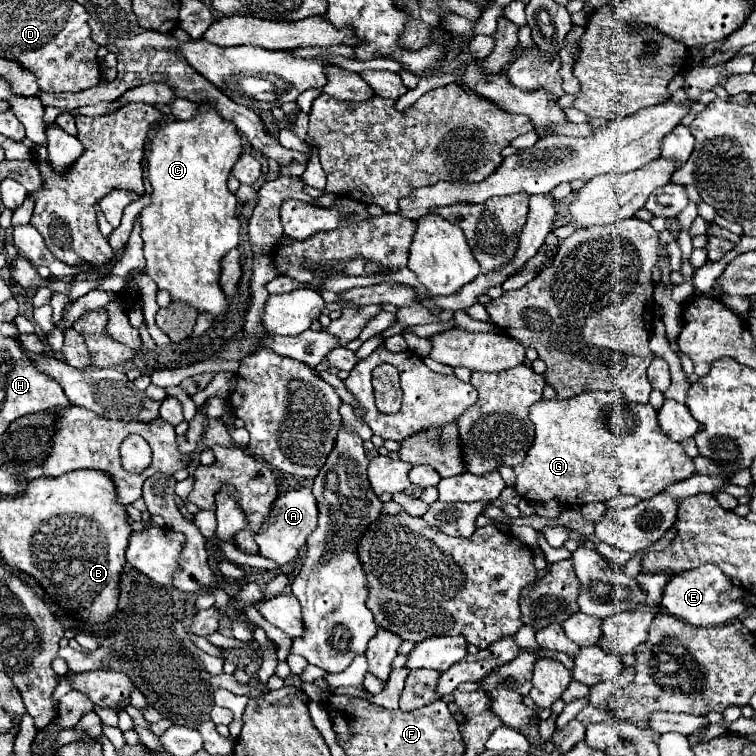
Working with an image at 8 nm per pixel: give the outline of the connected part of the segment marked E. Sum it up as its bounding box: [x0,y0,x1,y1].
[663,564,747,626]

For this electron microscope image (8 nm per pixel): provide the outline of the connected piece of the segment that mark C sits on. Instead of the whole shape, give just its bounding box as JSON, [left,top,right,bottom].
[141,104,243,316]

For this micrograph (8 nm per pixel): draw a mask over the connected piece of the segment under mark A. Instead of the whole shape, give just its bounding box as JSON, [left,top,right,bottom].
[255,488,319,566]

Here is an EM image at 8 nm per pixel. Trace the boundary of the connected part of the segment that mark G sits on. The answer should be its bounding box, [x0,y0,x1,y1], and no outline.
[513,390,695,506]

